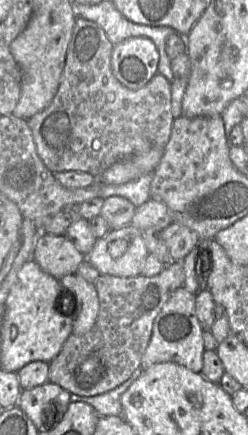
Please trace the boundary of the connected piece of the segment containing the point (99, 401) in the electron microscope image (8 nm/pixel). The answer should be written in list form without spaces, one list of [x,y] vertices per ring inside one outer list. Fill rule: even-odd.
[[[139,366],[129,379],[123,382],[109,392],[96,396],[79,396],[70,394],[71,402],[85,402],[98,412],[100,417],[103,416],[122,416],[121,395],[129,388],[129,386],[137,380],[142,374],[143,370]]]

